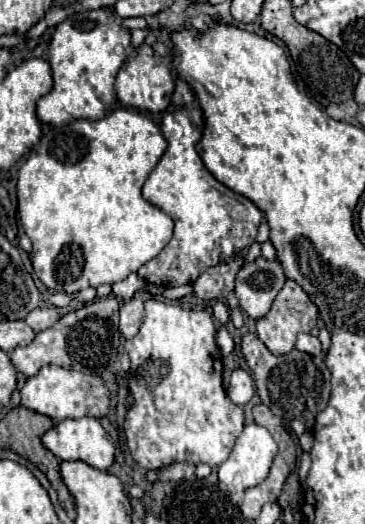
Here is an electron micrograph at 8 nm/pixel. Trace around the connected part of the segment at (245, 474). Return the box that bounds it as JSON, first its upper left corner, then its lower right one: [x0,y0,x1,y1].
[218,423,276,493]

